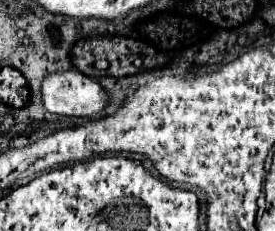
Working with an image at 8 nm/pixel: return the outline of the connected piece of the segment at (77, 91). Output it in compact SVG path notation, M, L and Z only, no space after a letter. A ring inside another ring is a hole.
M78 71L48 75L42 83L42 93L44 107L50 113L68 117L92 117L110 103L108 91Z

